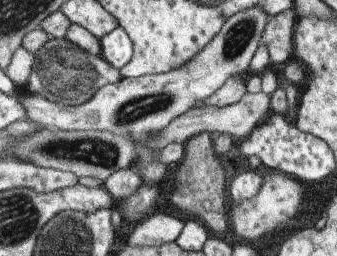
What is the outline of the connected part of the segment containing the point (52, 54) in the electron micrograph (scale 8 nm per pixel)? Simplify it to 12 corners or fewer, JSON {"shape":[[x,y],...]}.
{"shape":[[67,39],[35,54],[26,92],[80,105],[122,76]]}

